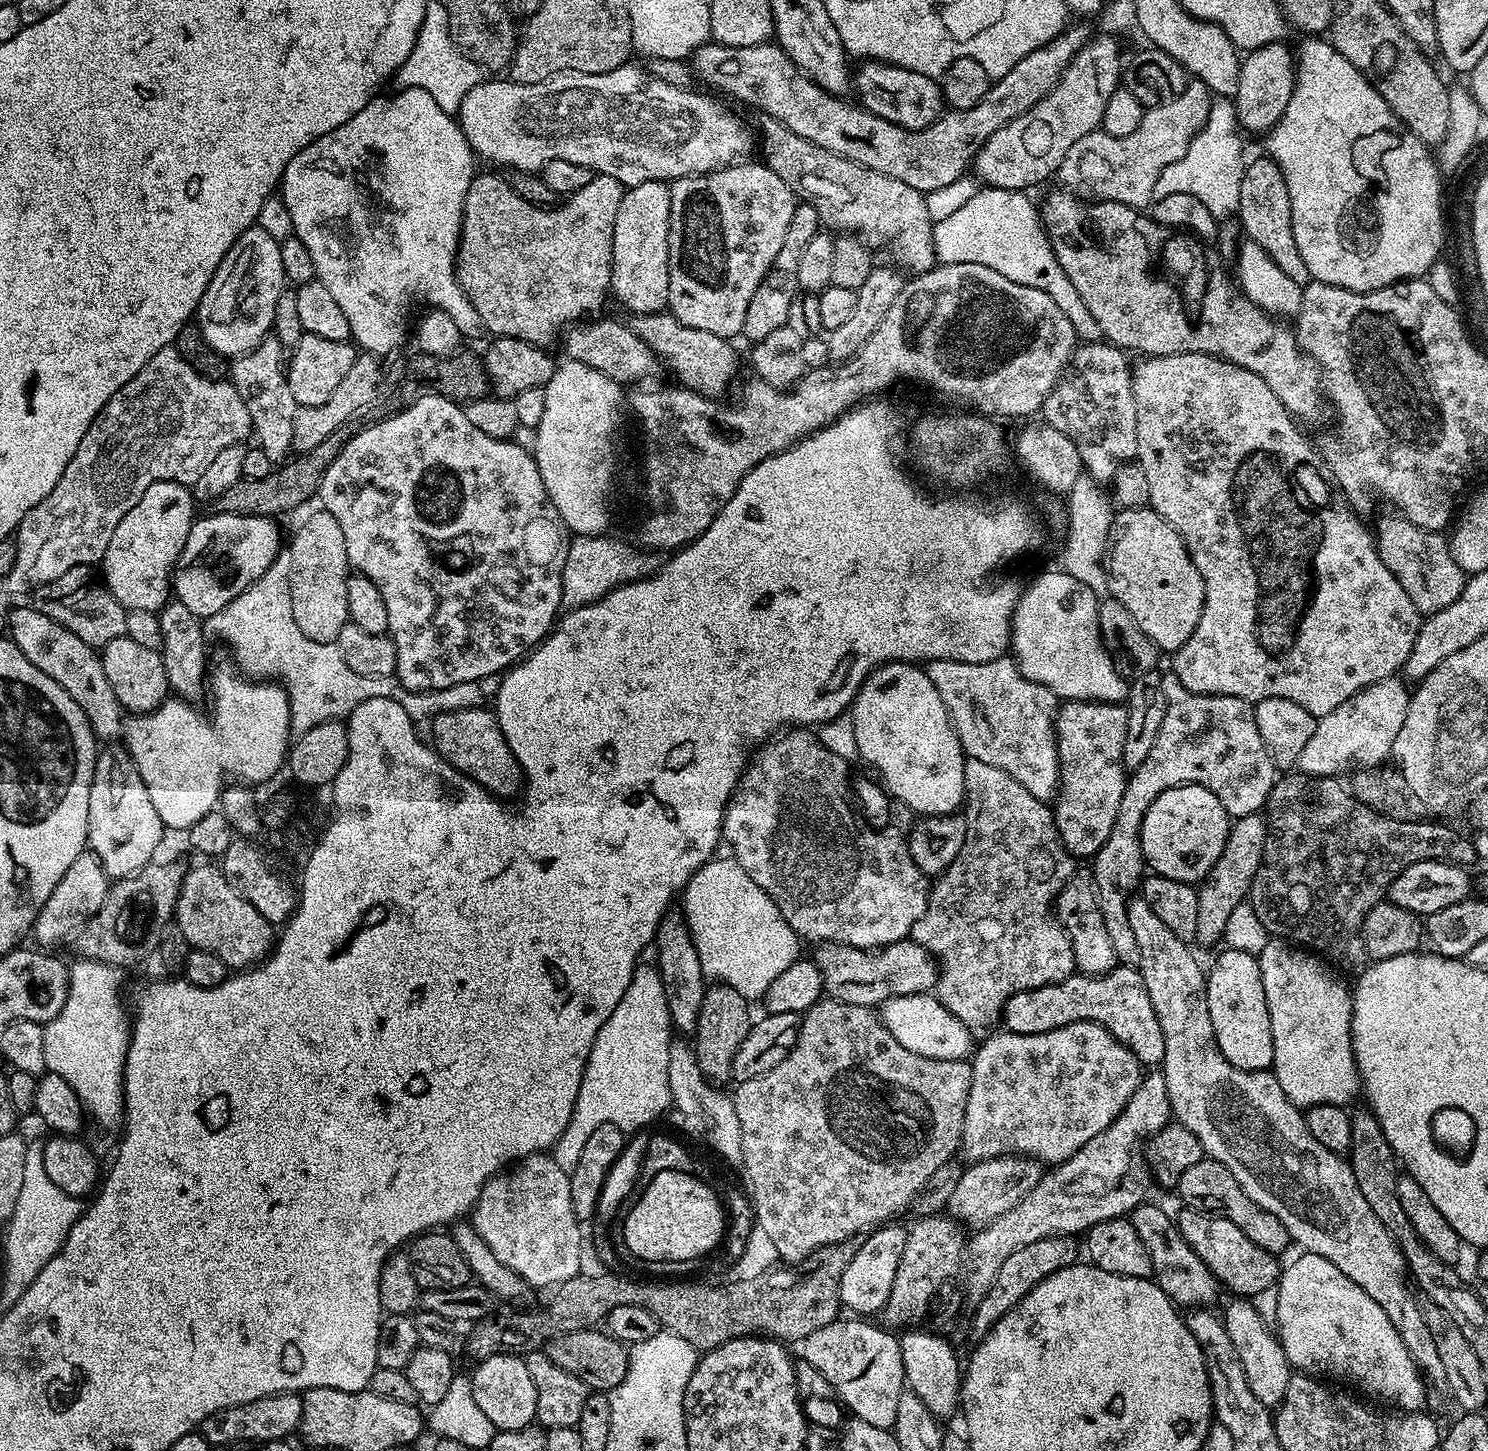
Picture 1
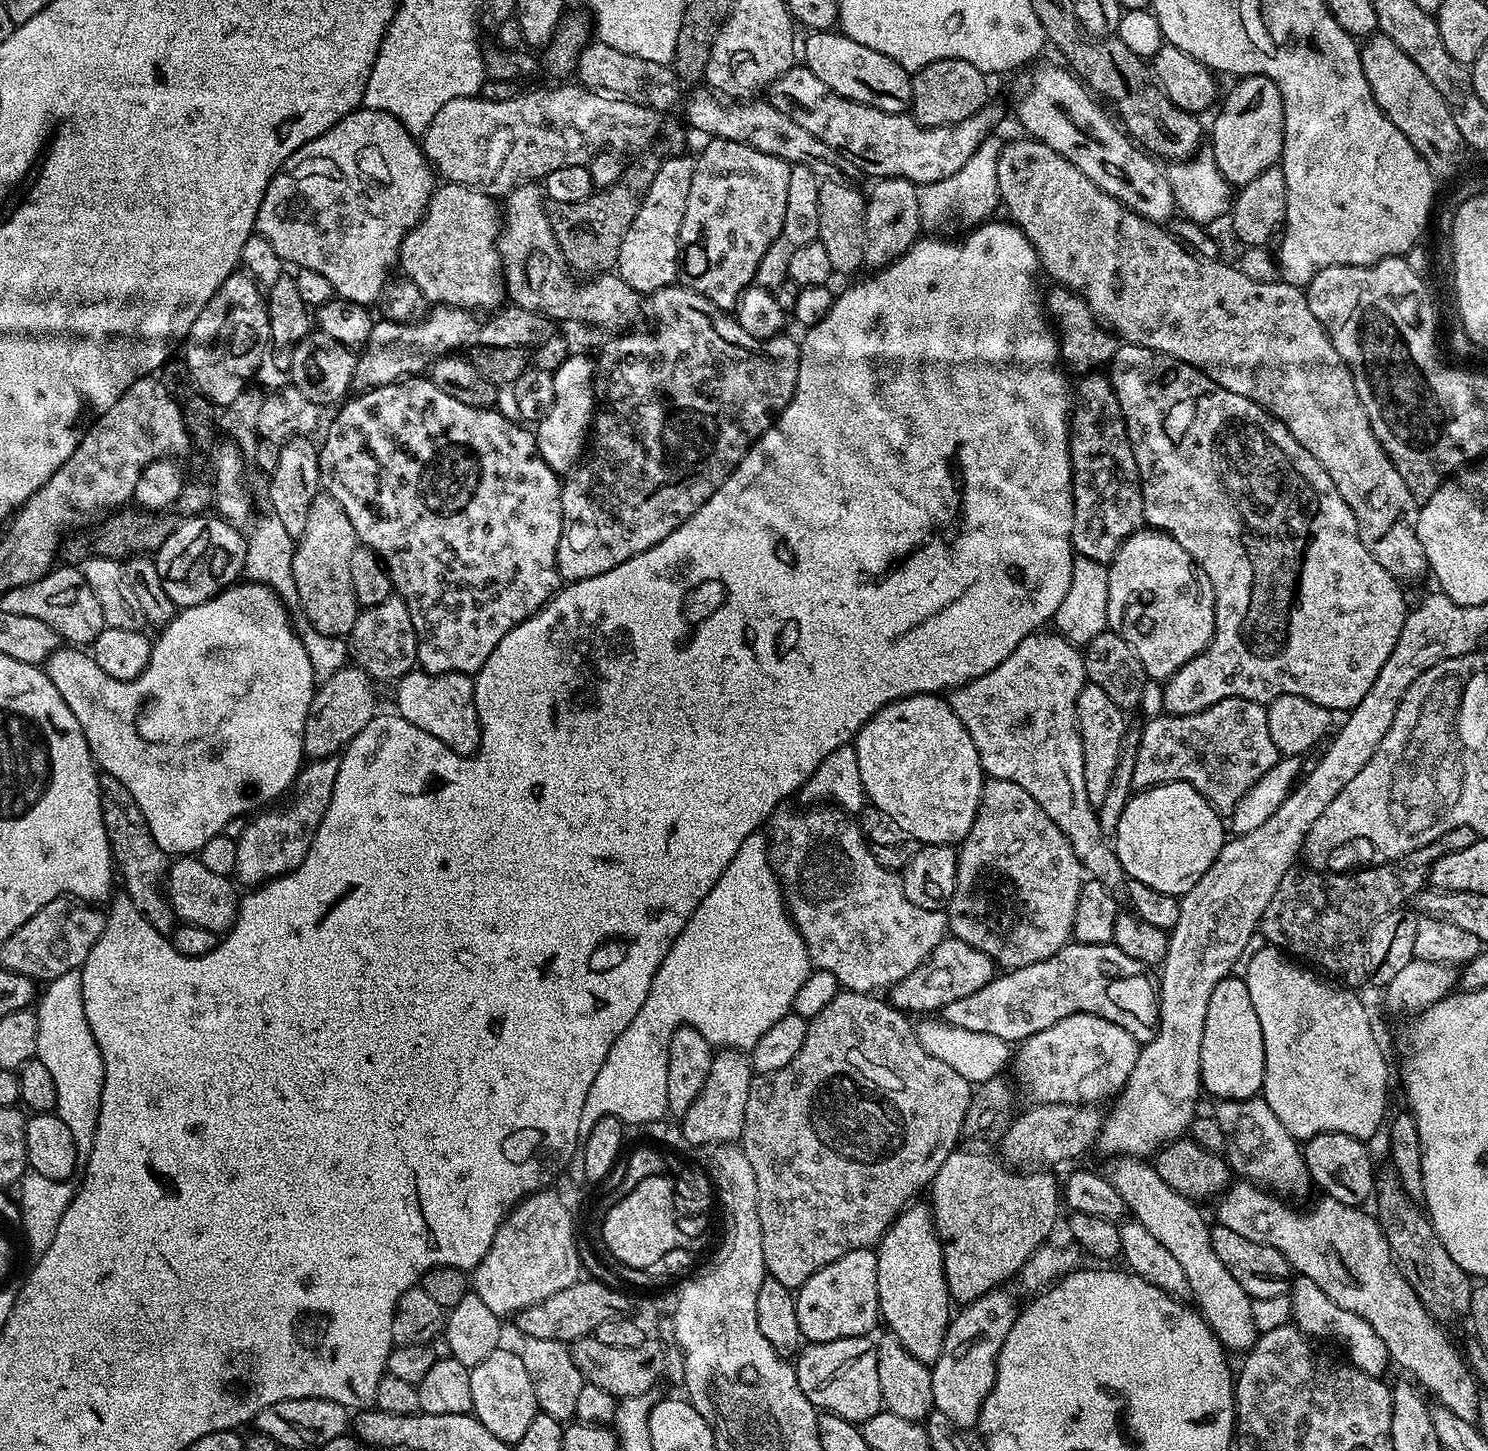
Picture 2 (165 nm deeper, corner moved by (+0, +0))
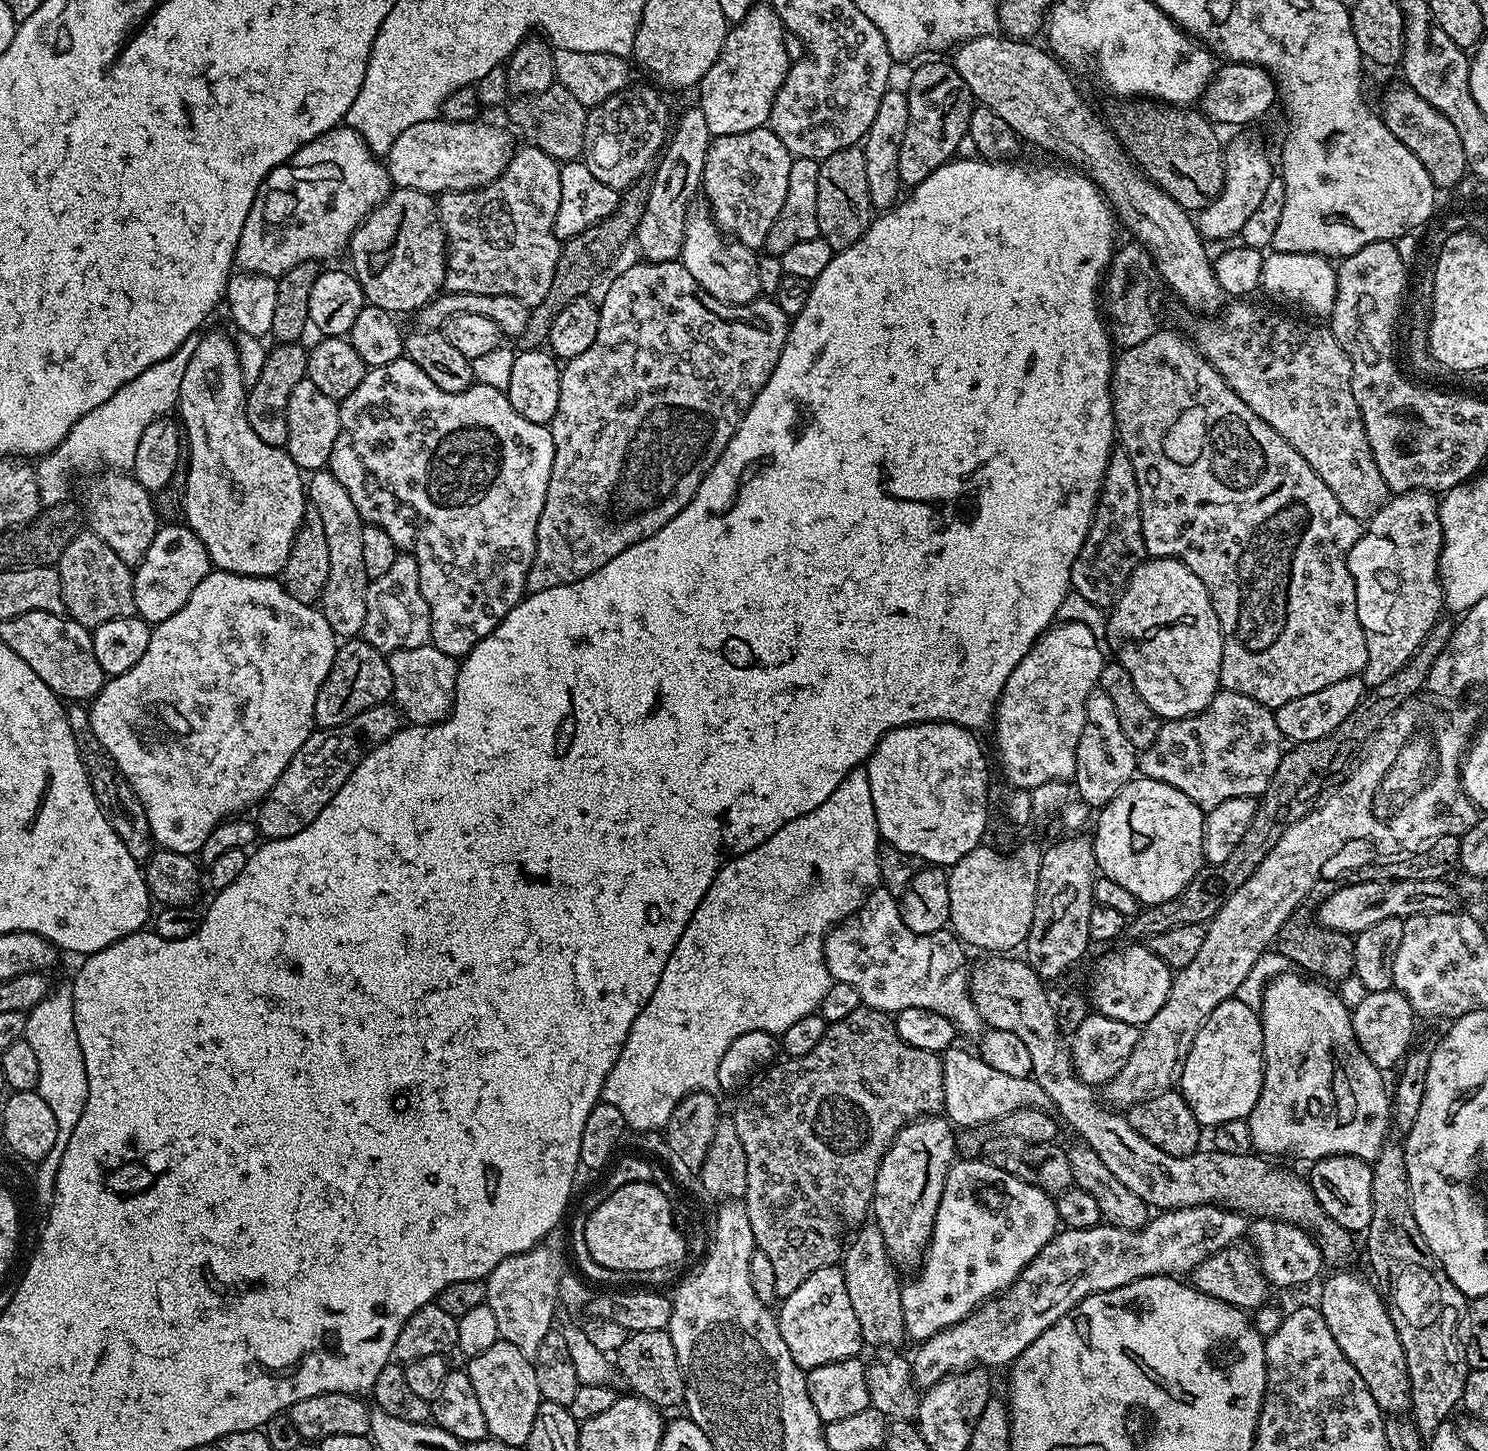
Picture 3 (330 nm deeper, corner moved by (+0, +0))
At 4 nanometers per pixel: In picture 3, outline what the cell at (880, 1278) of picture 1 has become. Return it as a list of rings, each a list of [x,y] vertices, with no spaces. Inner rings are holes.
[[[843,1267],[814,1270],[814,1274],[810,1274],[810,1278],[806,1278],[798,1290],[794,1290],[794,1294],[783,1297],[779,1308],[776,1325],[782,1334],[782,1342],[786,1342],[786,1350],[790,1350],[790,1358],[794,1358],[799,1368],[817,1368],[861,1355],[858,1314],[854,1314],[850,1294],[846,1294]]]

